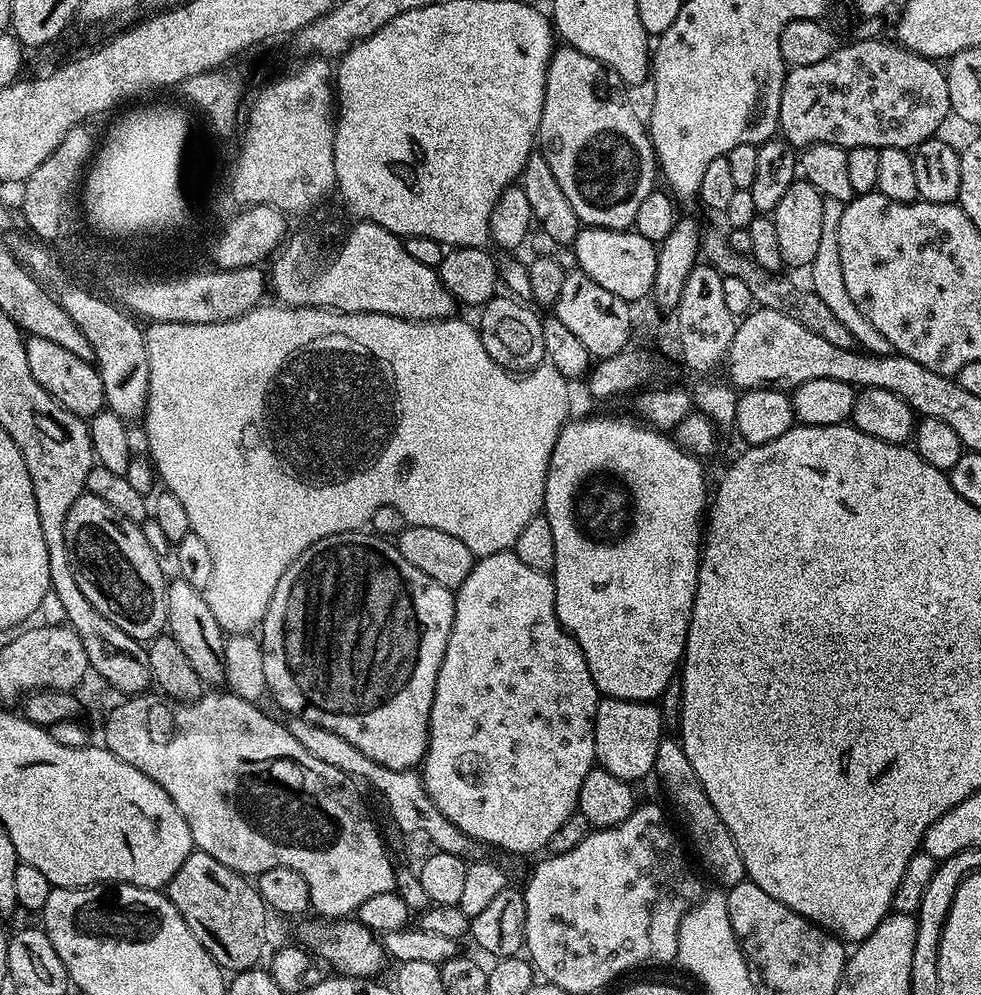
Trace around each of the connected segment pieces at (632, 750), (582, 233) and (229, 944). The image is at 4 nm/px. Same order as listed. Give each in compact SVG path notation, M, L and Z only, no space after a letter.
M601 699L596 705L596 759L614 778L637 782L651 773L661 737L665 735L664 720L657 705L642 700Z
M581 227L576 232L572 252L576 255L575 267L586 273L602 290L610 290L618 298L629 302L647 301L652 294L656 273L657 245L642 238L634 230Z
M193 850L178 866L178 874L166 885L168 901L190 926L190 934L202 942L202 946L216 959L217 964L229 973L244 972L261 963L264 939L268 936L270 909L251 879L222 866L218 858Z

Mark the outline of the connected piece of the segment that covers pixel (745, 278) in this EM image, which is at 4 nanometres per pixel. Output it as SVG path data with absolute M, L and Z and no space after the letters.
M706 227L703 229L700 238L700 256L703 263L718 270L721 276L741 280L750 289L753 301L759 307L778 310L778 314L786 314L789 318L794 318L794 322L806 326L806 330L818 334L818 338L826 338L826 342L830 342L834 346L851 349L857 347L857 342L850 334L850 330L846 330L846 326L842 326L842 322L838 322L838 317L827 308L826 302L822 302L822 298L818 298L818 294L812 292L811 287L799 288L798 285L791 284L784 274L762 270L762 266L758 266L758 262L753 260L751 255L734 252L731 239L727 235L723 236L718 229L707 229Z

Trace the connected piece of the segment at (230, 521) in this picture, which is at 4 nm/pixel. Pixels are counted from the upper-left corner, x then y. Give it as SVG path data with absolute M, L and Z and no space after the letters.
M272 302L269 308L264 307L251 308L246 314L217 324L158 324L152 322L147 325L144 337L148 347L148 361L150 362L150 384L148 386L148 404L144 408L142 425L149 438L150 460L158 473L159 479L161 481L164 479L163 487L172 492L174 498L178 498L182 502L182 507L186 510L186 518L190 518L191 532L198 534L198 538L202 538L203 544L207 547L210 562L214 565L206 589L208 605L218 622L218 626L223 628L225 633L248 632L255 624L257 627L263 621L266 610L270 606L270 598L274 594L282 574L286 574L286 570L292 563L310 546L314 546L314 542L318 542L322 538L363 529L371 521L374 510L378 510L378 506L394 506L394 510L398 510L398 514L402 514L405 525L434 526L434 530L443 530L444 533L452 535L453 538L459 538L460 541L466 542L467 548L472 551L473 557L476 558L515 549L518 534L522 534L526 522L530 522L530 518L541 515L544 506L544 483L548 473L550 454L554 450L554 442L558 438L558 434L570 419L568 407L572 404L572 396L568 393L569 377L565 373L559 372L549 362L540 363L538 367L533 368L527 374L509 372L507 368L498 366L498 362L494 362L494 358L490 358L490 354L486 354L486 346L482 346L479 331L473 325L471 328L464 320L456 320L457 318L447 320L403 320L397 316L374 314L373 312L334 312L330 308L285 308L276 302Z

